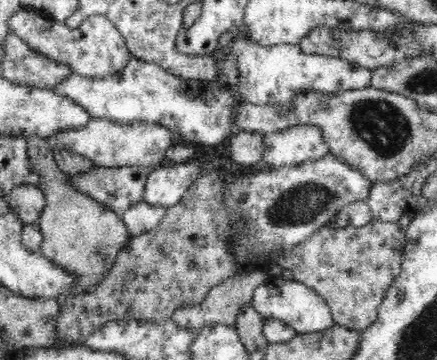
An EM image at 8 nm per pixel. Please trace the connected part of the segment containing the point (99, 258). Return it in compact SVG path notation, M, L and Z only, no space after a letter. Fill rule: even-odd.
M33 134L27 138L27 144L30 164L38 168L41 177L45 178L43 184L38 186L47 195L45 212L37 223L43 234L40 254L71 277L69 288L65 288L65 292L59 296L64 304L69 298L94 291L113 270L119 252L128 250L127 244L132 237L121 216L110 207L81 194L66 182L56 165L54 149L47 136Z

